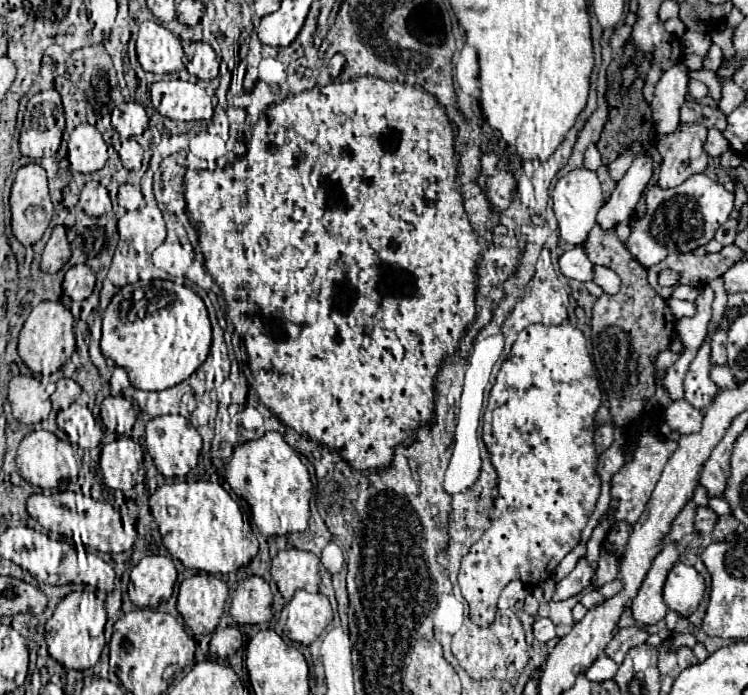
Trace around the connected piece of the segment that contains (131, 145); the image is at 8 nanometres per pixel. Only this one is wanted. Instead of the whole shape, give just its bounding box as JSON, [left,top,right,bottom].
[119,139,143,169]

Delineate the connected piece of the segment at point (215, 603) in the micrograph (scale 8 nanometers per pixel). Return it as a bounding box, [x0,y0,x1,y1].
[177,573,227,635]

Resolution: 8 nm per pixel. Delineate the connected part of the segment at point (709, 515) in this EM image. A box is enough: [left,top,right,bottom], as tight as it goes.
[695,507,717,535]

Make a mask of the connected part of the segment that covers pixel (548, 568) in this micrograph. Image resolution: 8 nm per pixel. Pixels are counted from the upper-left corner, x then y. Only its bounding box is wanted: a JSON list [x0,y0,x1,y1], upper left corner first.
[459,325,601,627]

